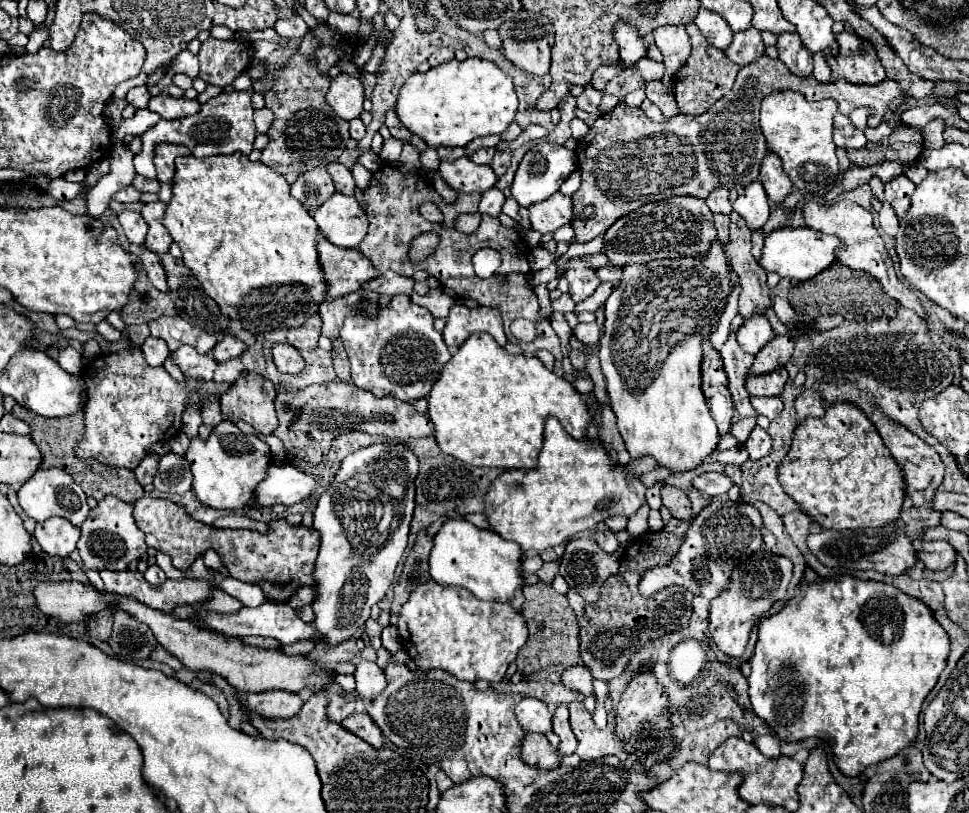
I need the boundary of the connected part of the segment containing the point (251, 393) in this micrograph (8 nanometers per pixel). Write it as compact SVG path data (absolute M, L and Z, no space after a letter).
M243 372L221 396L221 412L225 420L247 422L261 434L273 434L277 416L273 400L277 390L271 380L255 372Z

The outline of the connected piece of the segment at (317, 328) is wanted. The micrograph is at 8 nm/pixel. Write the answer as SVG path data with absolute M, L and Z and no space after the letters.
M315 314L303 326L291 328L287 332L287 340L297 350L313 350L313 348L317 348L319 334L321 334L321 318Z

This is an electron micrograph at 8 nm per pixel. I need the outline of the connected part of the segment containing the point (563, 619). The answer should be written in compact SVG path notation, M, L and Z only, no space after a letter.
M537 582L533 586L525 586L523 590L523 614L529 622L529 640L525 648L519 650L517 666L525 680L547 680L559 682L559 676L565 668L579 664L579 626L573 608L567 598L555 592L549 584Z

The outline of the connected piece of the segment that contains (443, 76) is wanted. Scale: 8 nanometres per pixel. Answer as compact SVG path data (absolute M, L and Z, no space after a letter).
M467 58L463 62L451 60L447 64L431 68L425 74L415 72L413 76L407 78L395 104L395 114L401 120L401 124L413 134L417 134L421 140L425 140L425 144L431 148L439 148L439 146L463 148L479 136L503 134L507 126L513 122L515 112L517 112L517 96L513 90L513 80L507 74L503 74L493 62L481 58Z

